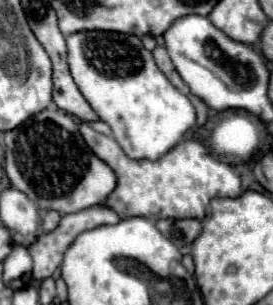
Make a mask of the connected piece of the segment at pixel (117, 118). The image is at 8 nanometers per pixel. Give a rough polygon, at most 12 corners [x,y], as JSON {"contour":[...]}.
{"contour":[[65,36],[69,72],[131,158],[157,160],[195,108],[139,36]]}

